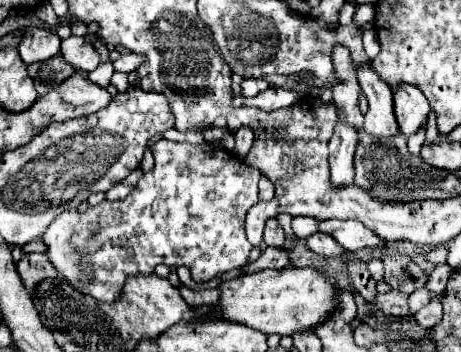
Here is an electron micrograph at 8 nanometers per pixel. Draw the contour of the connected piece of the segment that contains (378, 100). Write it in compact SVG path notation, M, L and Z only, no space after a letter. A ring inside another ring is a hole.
M361 64L357 72L359 86L369 100L369 110L365 114L365 132L377 138L397 136L399 126L395 124L391 88L387 88L387 84L371 70L371 64Z

